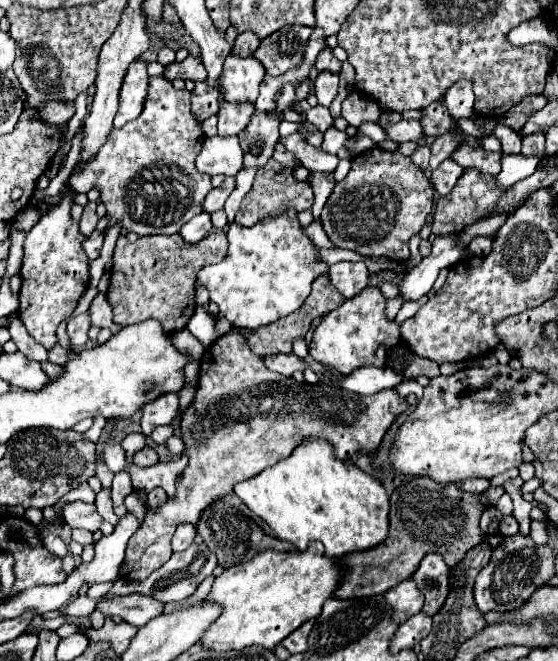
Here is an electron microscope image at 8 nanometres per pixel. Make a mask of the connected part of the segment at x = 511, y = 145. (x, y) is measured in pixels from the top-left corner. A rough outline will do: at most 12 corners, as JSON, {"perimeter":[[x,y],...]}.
{"perimeter":[[499,122],[495,136],[503,152],[521,152],[521,136]]}

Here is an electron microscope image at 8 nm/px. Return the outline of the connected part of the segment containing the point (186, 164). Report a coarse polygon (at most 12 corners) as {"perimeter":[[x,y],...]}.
{"perimeter":[[149,80],[141,116],[69,178],[139,236],[177,234],[211,176],[191,94]]}

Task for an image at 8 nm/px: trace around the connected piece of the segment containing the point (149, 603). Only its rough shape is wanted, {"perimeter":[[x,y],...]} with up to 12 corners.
{"perimeter":[[139,594],[103,600],[103,614],[141,628],[163,604]]}

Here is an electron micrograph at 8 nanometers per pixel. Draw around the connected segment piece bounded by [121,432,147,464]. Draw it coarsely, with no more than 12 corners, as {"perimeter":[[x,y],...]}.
{"perimeter":[[143,432],[129,434],[121,442],[127,464],[147,446]]}

